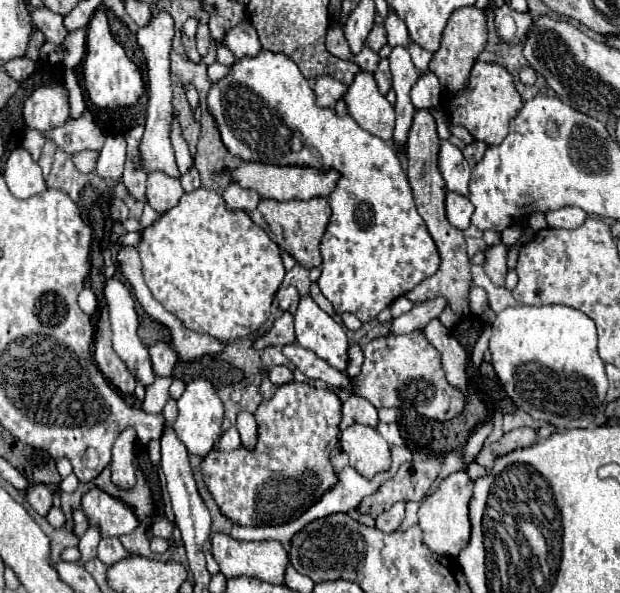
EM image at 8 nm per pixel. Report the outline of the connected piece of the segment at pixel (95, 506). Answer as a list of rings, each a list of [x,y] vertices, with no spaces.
[[[97,486],[83,494],[81,508],[87,516],[89,526],[97,526],[101,536],[131,534],[139,526],[139,518],[131,506],[119,498],[109,496]]]

